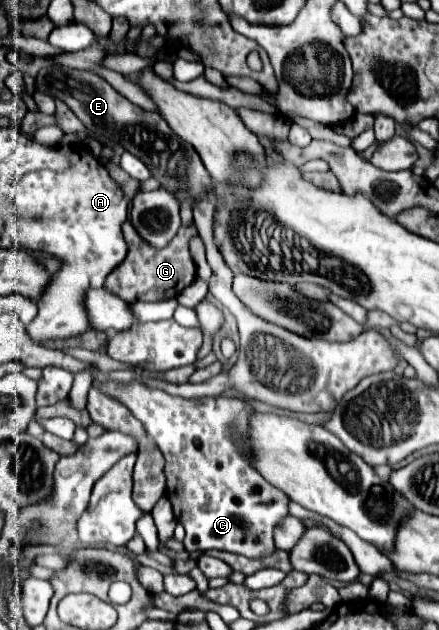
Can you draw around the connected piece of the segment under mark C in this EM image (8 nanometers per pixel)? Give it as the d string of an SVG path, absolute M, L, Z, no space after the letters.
M105 378L93 386L127 406L163 452L167 478L165 496L173 508L181 510L179 522L183 520L183 544L187 552L217 548L249 558L275 552L273 526L287 516L289 498L247 464L249 446L243 440L235 440L235 434L249 430L247 420L253 412L249 404L225 396L187 400L159 388L149 388L139 380L121 384Z

